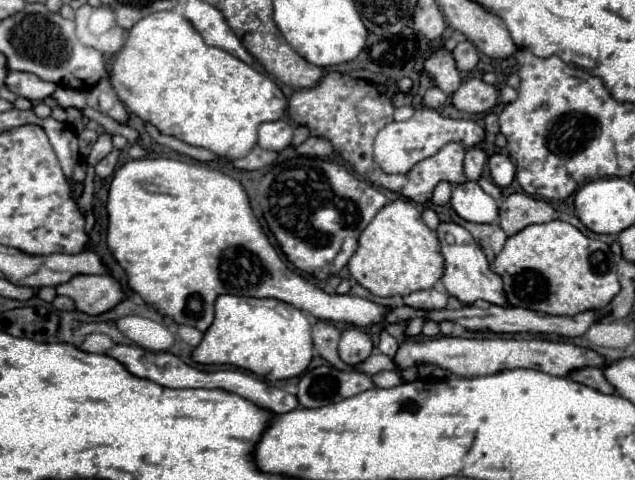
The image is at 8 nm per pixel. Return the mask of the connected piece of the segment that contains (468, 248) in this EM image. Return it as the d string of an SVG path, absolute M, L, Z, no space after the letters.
M441 223L437 229L437 235L439 235L439 243L441 243L441 253L445 257L445 271L443 271L441 283L445 285L447 293L465 305L471 305L475 301L487 301L493 305L509 307L501 277L489 269L485 253L473 241L469 231L465 231L461 225L455 225L455 223Z

